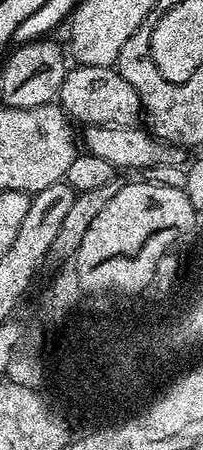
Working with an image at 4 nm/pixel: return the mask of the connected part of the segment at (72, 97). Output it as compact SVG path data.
M72 66L60 87L57 103L76 124L79 122L96 127L133 127L141 119L139 95L114 66Z

